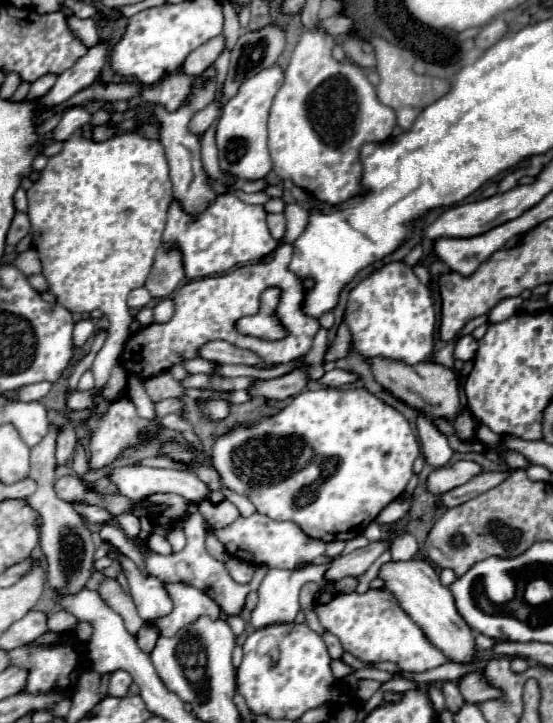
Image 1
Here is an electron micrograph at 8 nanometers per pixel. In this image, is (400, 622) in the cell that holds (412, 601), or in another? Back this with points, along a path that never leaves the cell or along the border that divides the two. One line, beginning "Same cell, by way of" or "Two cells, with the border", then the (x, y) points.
Two cells, with the border (384, 588), (394, 596), (394, 599), (406, 612), (406, 615), (420, 627), (428, 641), (449, 657), (449, 662)

